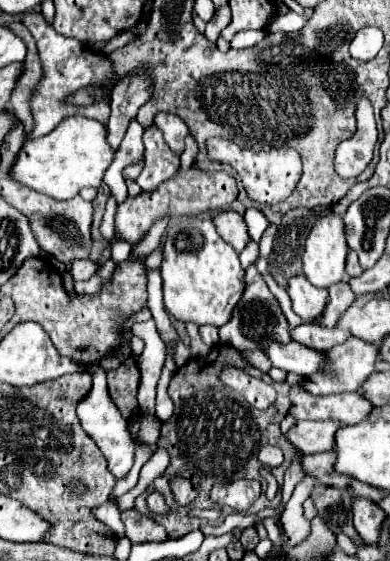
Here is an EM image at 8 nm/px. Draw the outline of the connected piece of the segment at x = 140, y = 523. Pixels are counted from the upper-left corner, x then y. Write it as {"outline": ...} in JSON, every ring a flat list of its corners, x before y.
{"outline":[[132,510,122,512,122,522,124,522,124,536,132,542,132,544,140,544,140,542,162,542,166,540,166,530,164,526,156,524,152,518]]}

